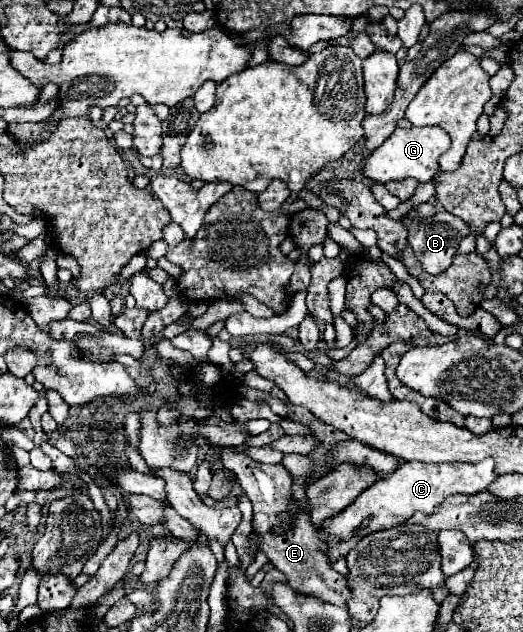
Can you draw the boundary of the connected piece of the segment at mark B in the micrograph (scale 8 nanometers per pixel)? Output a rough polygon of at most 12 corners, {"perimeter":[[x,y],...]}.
{"perimeter":[[438,211],[408,243],[436,275],[450,267],[470,227]]}

